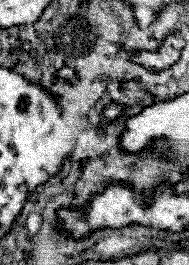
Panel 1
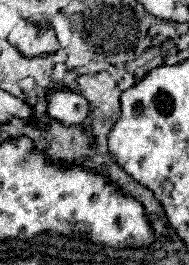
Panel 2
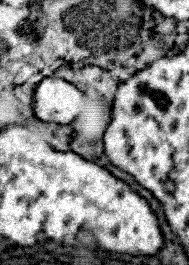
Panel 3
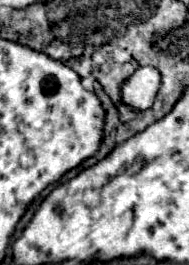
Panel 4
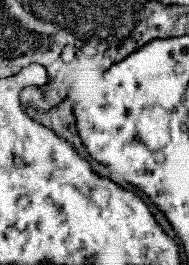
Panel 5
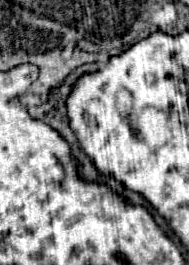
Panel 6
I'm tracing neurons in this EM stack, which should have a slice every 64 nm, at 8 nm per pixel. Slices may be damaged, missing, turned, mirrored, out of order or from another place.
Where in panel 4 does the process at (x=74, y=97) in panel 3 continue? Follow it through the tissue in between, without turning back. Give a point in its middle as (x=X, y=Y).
(x=138, y=94)

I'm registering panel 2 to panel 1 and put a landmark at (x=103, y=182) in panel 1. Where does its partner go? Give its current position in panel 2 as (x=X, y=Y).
(x=85, y=182)

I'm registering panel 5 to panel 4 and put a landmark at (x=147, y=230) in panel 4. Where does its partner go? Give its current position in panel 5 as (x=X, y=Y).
(x=41, y=230)

